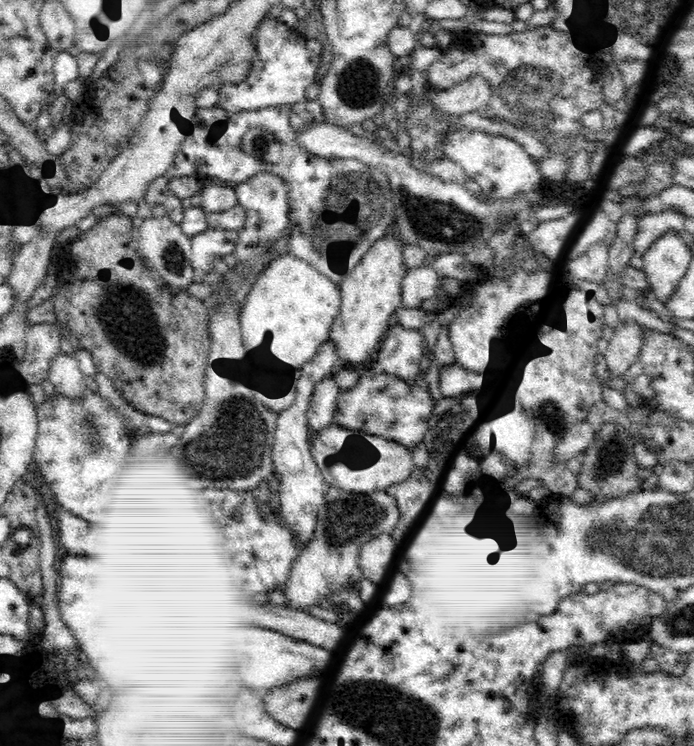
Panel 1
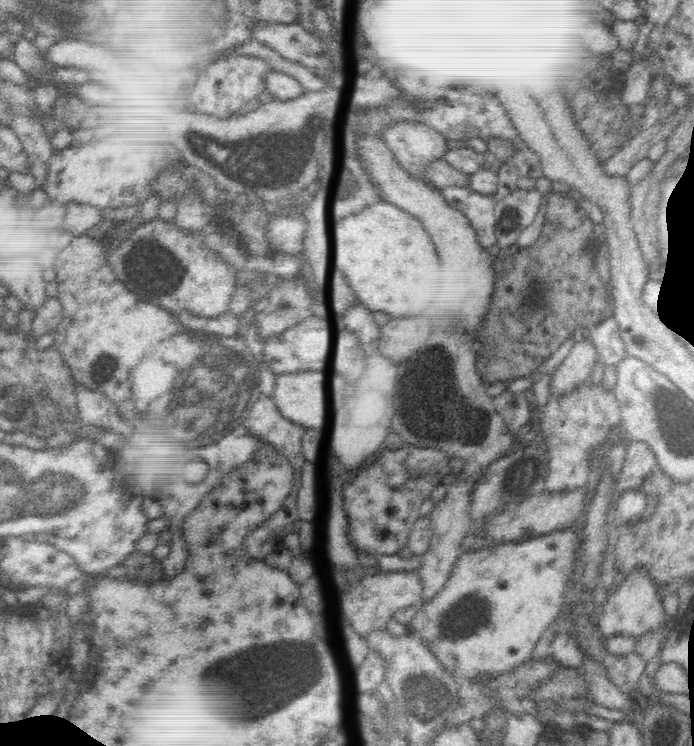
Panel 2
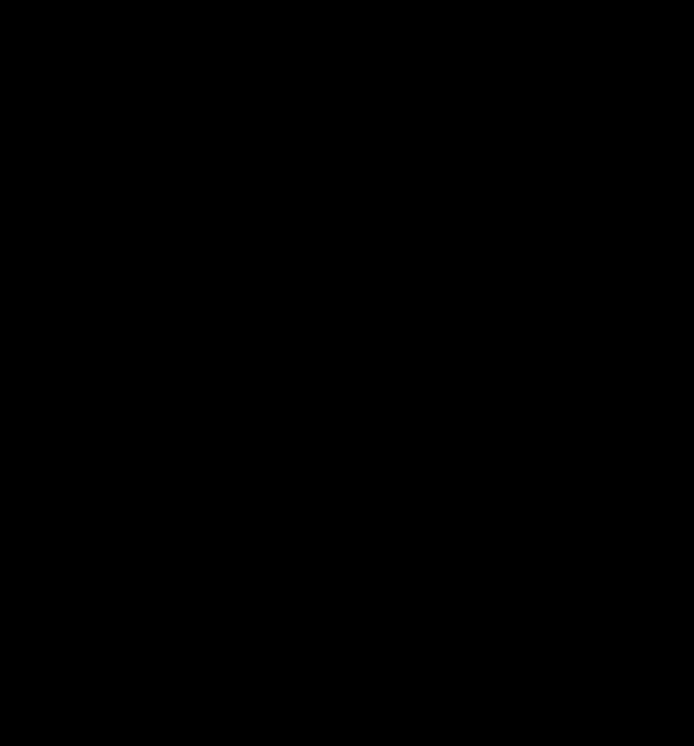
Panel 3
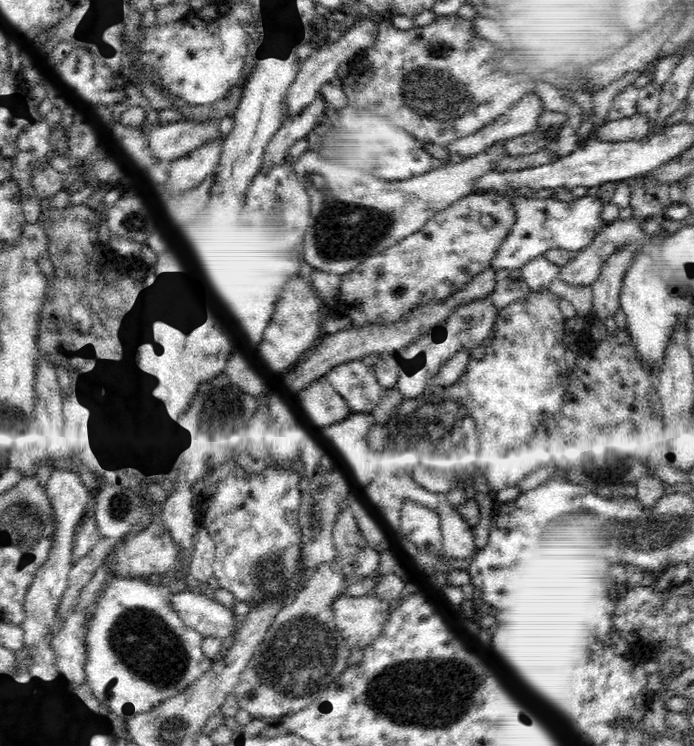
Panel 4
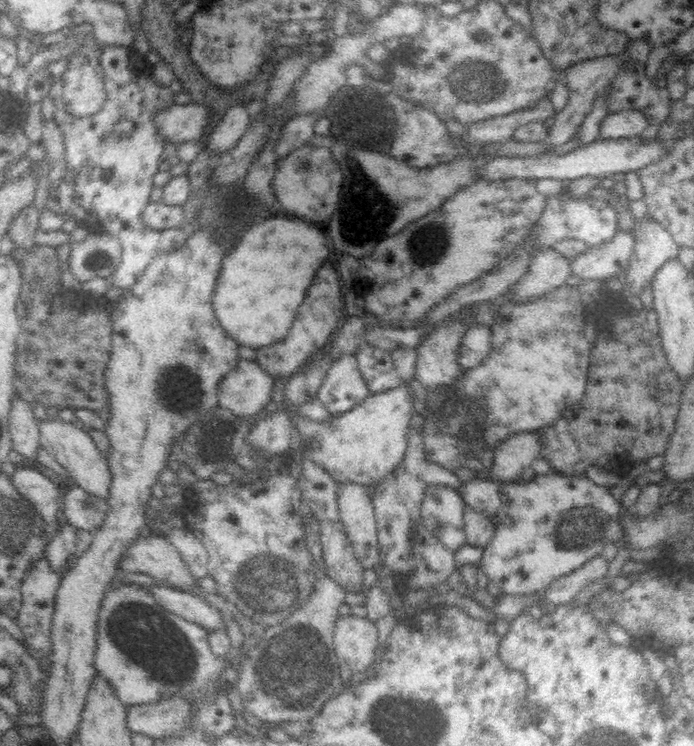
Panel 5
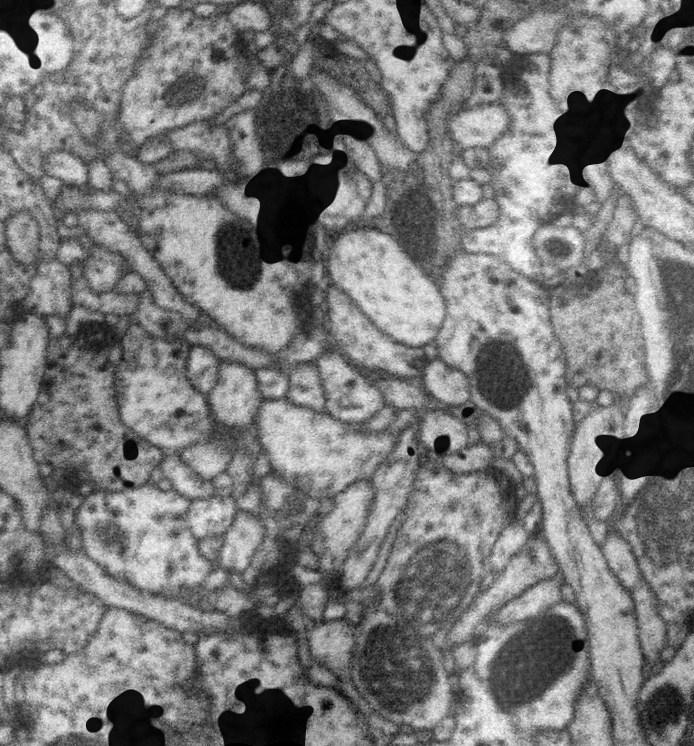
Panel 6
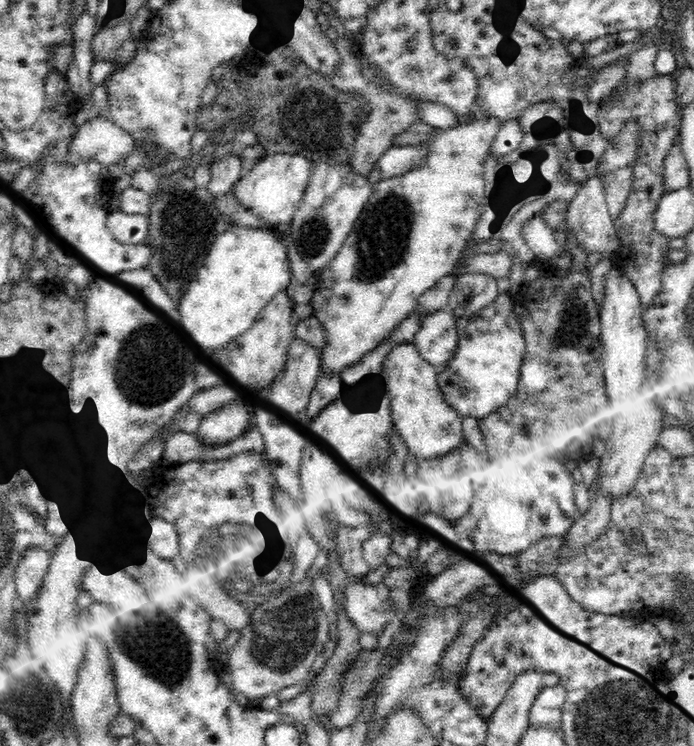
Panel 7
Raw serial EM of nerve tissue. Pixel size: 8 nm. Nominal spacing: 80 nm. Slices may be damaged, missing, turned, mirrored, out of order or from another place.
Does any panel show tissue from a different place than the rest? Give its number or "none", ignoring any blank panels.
none

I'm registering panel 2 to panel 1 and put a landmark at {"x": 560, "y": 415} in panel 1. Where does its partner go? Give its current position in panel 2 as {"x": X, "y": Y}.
{"x": 96, "y": 367}

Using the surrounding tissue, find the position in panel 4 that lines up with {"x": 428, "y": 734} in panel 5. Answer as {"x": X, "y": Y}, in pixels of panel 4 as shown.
{"x": 447, "y": 698}

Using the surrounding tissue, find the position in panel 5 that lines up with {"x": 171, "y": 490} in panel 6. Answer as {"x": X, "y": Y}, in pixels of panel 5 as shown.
{"x": 519, "y": 474}

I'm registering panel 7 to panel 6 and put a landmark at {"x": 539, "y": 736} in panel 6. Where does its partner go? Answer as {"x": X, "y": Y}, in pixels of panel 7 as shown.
{"x": 147, "y": 716}

